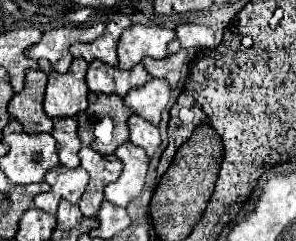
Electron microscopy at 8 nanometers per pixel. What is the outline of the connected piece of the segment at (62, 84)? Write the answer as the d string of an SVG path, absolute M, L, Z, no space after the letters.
M75 58L71 68L65 74L59 74L51 68L47 60L37 60L39 68L47 74L47 90L43 100L43 110L51 120L59 120L65 116L75 116L77 112L87 108L87 62Z

